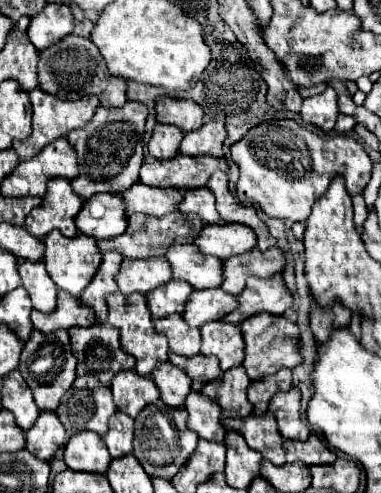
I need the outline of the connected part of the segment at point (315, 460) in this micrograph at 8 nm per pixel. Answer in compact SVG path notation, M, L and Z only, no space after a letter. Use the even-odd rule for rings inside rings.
M312 434L304 442L300 442L300 440L284 440L284 452L286 452L286 462L302 460L308 466L332 464L336 460L336 454L316 434Z

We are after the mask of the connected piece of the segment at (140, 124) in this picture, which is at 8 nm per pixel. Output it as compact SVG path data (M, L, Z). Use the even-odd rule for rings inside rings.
M128 100L124 108L104 108L100 106L94 118L68 134L68 140L78 152L80 176L72 180L72 188L82 198L90 198L98 192L124 192L134 182L138 182L138 170L144 158L144 126L148 110L140 102Z

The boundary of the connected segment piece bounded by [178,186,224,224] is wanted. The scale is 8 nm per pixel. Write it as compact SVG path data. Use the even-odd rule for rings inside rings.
M200 186L194 190L186 190L184 192L184 200L178 206L180 212L184 214L198 214L206 224L220 224L224 222L216 210L216 200L214 194L208 190L208 186Z

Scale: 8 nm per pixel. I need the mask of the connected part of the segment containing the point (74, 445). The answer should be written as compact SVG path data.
M84 430L82 434L74 434L64 450L64 462L70 470L78 472L106 472L106 466L110 464L110 452L106 450L106 444L98 434L90 434L90 430Z

